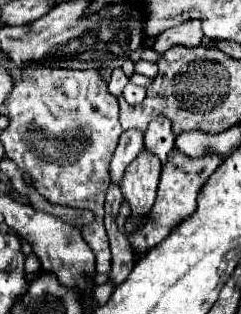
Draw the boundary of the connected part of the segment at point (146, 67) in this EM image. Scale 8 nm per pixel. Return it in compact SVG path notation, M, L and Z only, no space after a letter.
M139 60L135 63L135 71L150 79L154 79L157 76L158 67L155 63L146 60Z

